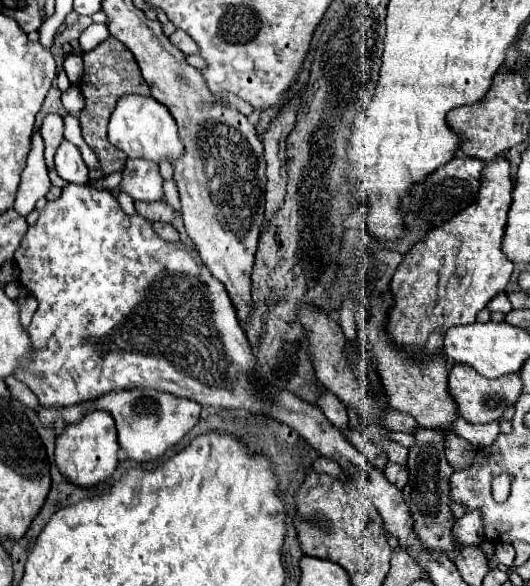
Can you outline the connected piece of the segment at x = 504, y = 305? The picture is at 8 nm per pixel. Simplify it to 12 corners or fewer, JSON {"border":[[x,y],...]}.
{"border":[[505,293],[487,305],[489,311],[509,313],[513,309]]}

